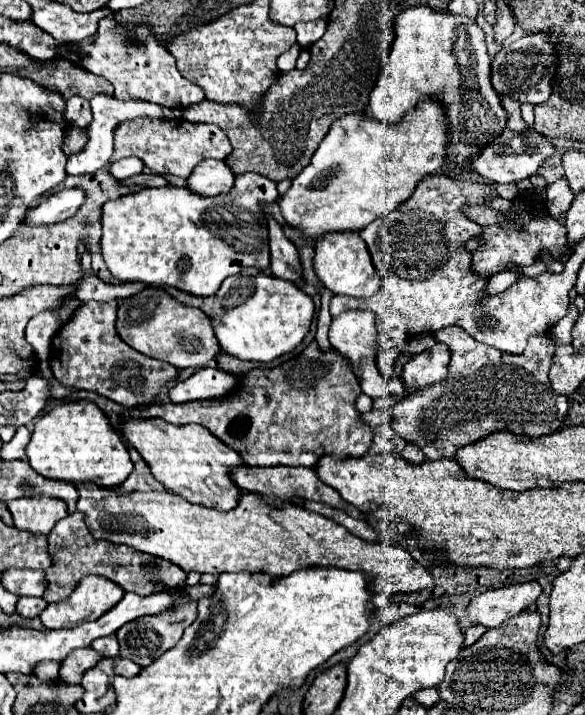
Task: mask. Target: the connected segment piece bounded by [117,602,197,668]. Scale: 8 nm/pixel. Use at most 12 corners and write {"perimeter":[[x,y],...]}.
{"perimeter":[[197,604],[141,616],[117,632],[123,658],[141,668],[173,648]]}

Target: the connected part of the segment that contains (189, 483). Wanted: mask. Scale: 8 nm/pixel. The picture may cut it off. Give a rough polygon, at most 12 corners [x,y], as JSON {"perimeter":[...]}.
{"perimeter":[[199,424],[117,426],[153,476],[193,504],[239,504],[243,458]]}

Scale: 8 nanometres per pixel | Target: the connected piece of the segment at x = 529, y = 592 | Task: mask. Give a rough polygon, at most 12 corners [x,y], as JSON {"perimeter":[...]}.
{"perimeter":[[537,582],[503,586],[475,596],[473,624],[499,628],[535,604]]}

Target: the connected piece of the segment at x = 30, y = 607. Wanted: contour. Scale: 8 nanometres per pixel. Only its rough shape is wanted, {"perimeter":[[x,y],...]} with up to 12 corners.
{"perimeter":[[19,598],[17,614],[35,618],[45,610],[43,598]]}

